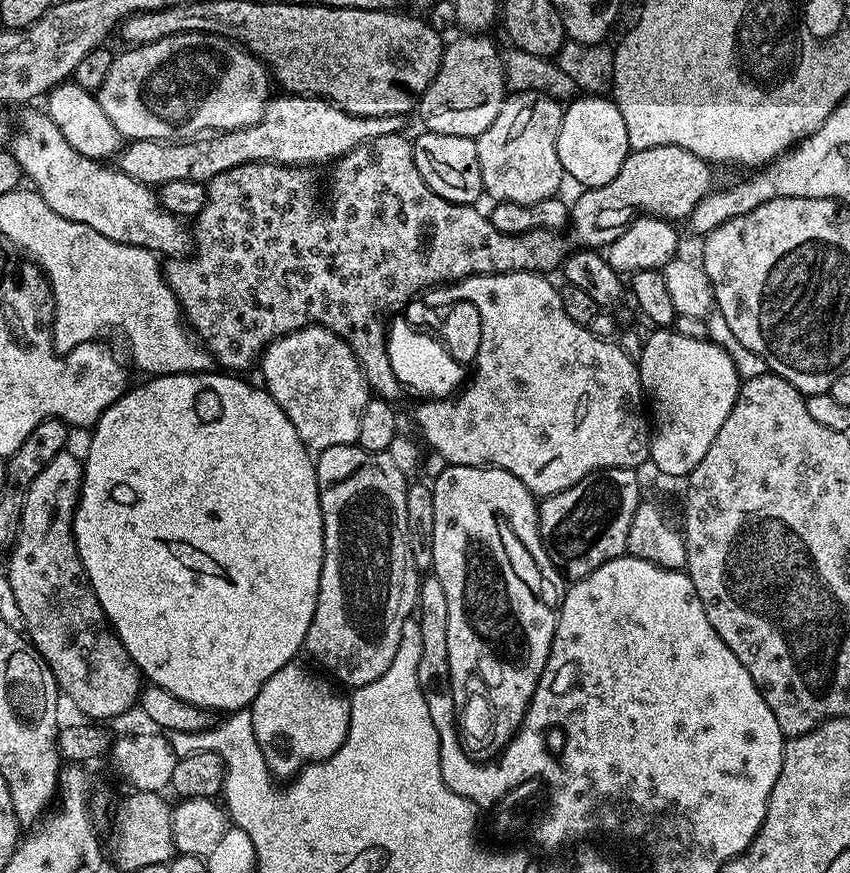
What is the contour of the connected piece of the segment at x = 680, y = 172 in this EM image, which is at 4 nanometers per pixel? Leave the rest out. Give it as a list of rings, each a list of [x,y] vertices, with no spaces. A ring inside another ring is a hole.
[[[682,146],[637,147],[629,151],[622,170],[606,186],[584,188],[576,205],[571,205],[570,229],[580,243],[577,245],[588,250],[604,250],[642,213],[671,222],[687,221],[694,206],[713,191],[712,171],[709,161],[690,154],[690,150],[682,150]]]

